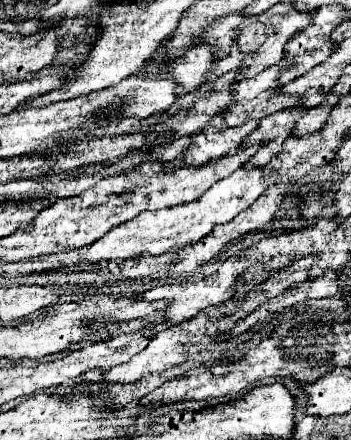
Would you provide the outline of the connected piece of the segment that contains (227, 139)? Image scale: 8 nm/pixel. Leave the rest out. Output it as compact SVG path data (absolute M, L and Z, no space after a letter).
M222 114L214 116L210 124L198 132L192 138L192 144L182 152L182 162L180 166L190 166L190 164L206 164L214 158L226 156L232 148L236 148L242 138L246 138L254 128L258 126L258 120L248 120L242 126L230 128L224 124Z

